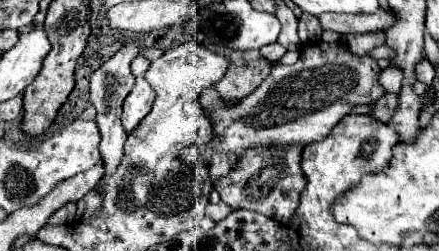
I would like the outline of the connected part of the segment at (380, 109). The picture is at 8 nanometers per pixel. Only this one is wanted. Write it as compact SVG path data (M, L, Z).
M384 93L376 103L370 103L370 115L382 123L388 123L396 109L396 93Z

